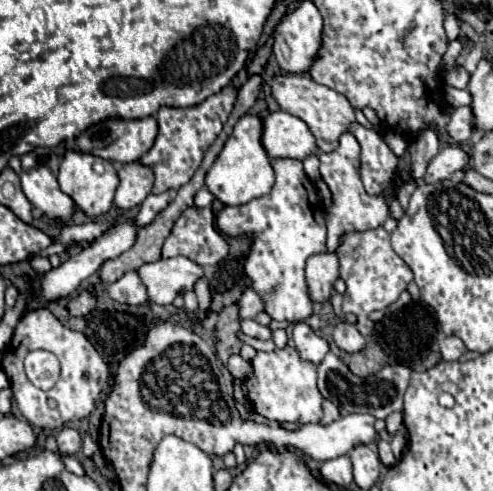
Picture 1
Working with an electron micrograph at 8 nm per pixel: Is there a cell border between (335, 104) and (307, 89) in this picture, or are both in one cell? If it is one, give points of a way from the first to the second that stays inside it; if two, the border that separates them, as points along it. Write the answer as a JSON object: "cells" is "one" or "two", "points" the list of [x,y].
{"cells":"one","points":[[317,105]]}

